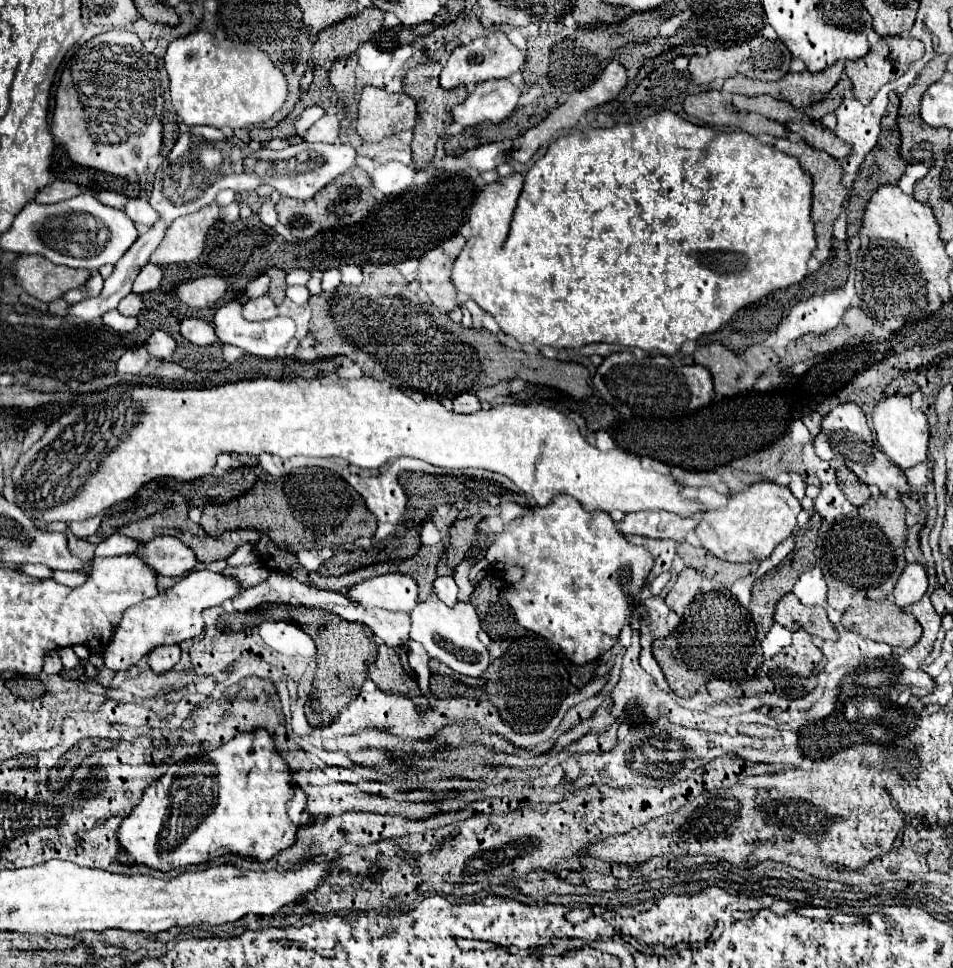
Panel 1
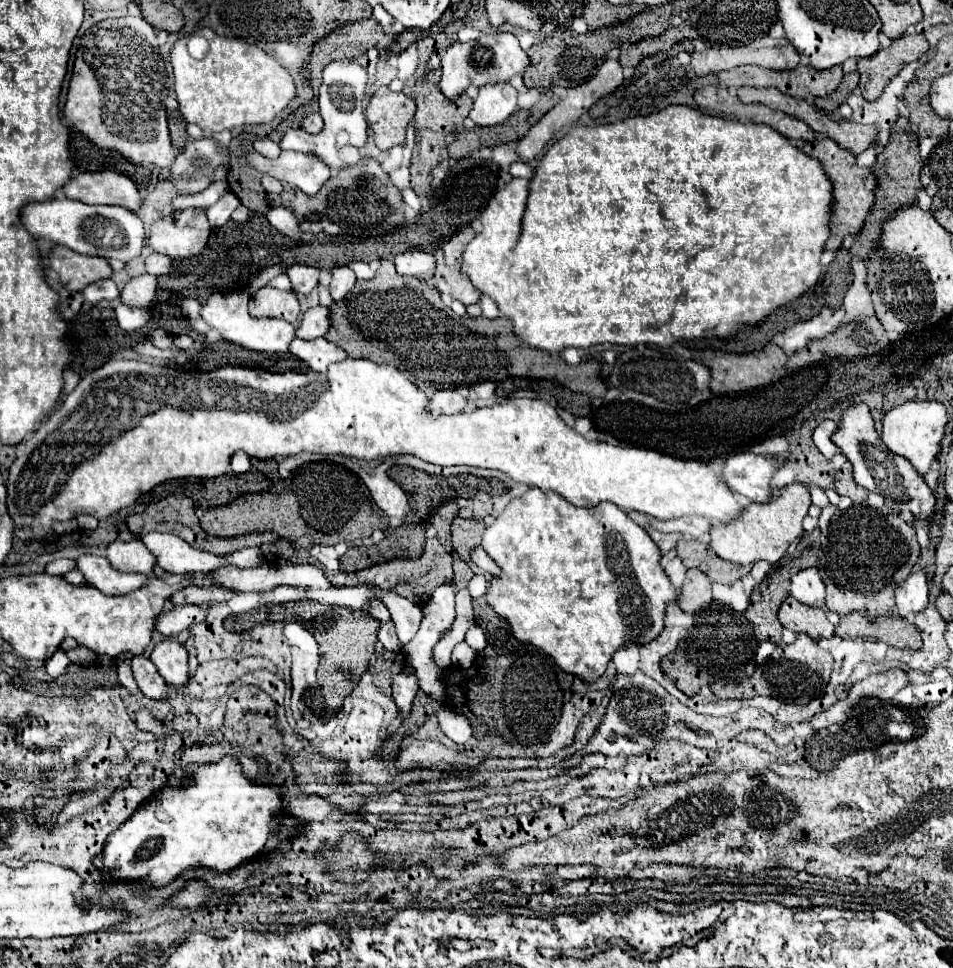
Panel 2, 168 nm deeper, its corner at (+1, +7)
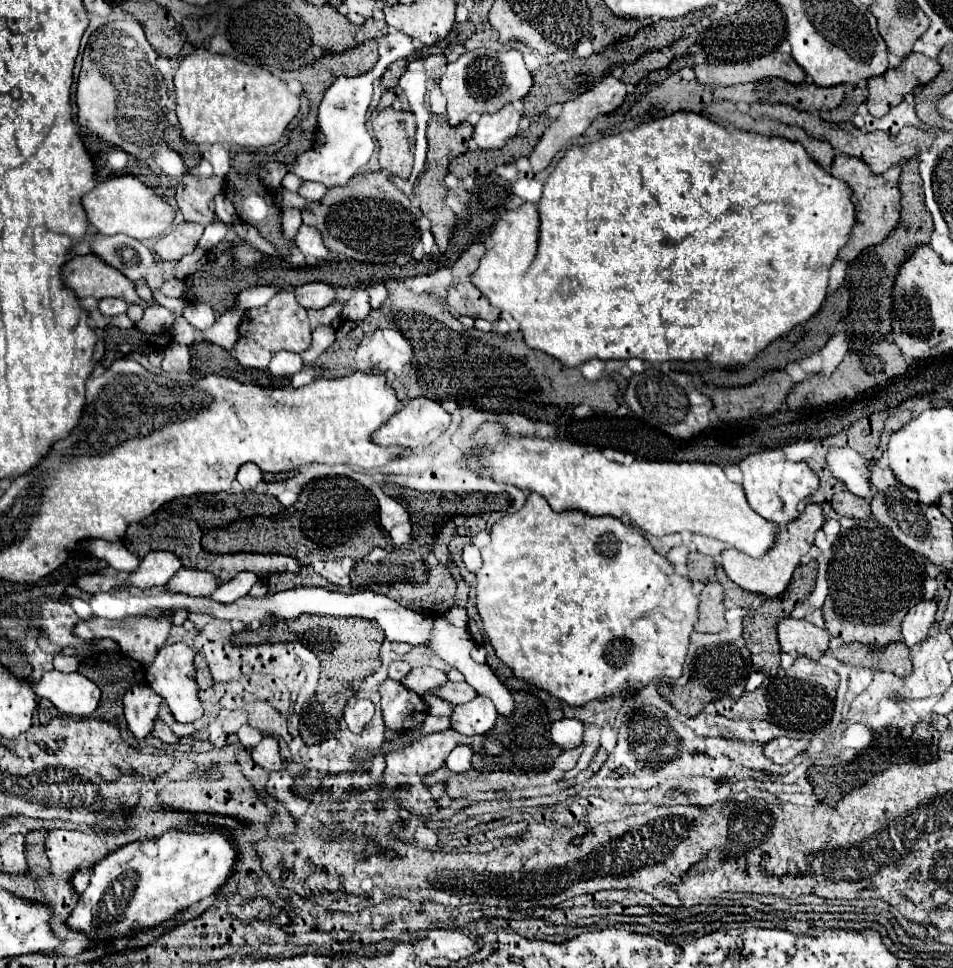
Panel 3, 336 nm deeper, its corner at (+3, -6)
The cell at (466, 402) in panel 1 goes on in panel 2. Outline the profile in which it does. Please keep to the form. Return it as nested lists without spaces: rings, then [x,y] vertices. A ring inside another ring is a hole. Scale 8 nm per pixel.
[[[446,389],[446,391],[436,391],[430,397],[428,403],[428,411],[430,415],[438,417],[438,415],[454,415],[460,413],[466,407],[466,397],[456,391],[456,389]]]

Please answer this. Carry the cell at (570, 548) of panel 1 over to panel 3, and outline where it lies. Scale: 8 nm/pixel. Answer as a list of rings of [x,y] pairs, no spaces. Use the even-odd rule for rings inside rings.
[[[532,492],[528,494],[528,500],[522,510],[514,514],[506,514],[500,522],[492,526],[490,532],[490,544],[482,548],[482,560],[484,566],[476,572],[478,578],[478,592],[476,592],[476,606],[478,614],[484,622],[484,628],[488,632],[488,638],[498,654],[498,658],[514,670],[516,676],[536,684],[538,688],[550,692],[552,696],[568,702],[570,706],[582,706],[590,700],[612,696],[626,690],[626,682],[630,682],[632,692],[638,692],[644,684],[650,680],[660,678],[678,678],[682,674],[684,656],[688,650],[688,638],[692,632],[694,622],[698,620],[698,596],[692,594],[692,582],[684,576],[678,576],[674,572],[674,566],[662,558],[642,536],[642,532],[630,524],[622,524],[622,520],[614,516],[588,516],[582,512],[554,512],[548,502]]]

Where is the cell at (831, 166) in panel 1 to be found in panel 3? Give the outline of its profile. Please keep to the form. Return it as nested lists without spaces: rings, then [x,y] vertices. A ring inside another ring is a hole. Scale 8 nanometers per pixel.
[[[836,154],[832,166],[830,166],[830,174],[842,182],[848,184],[850,192],[852,192],[852,202],[856,206],[858,212],[858,222],[850,232],[850,240],[848,244],[838,252],[840,260],[854,260],[864,248],[880,244],[884,240],[884,236],[888,236],[888,232],[892,228],[896,228],[898,220],[900,220],[900,190],[898,184],[894,182],[886,182],[882,176],[876,176],[864,162],[860,162],[858,158],[852,156],[844,156],[844,154]]]

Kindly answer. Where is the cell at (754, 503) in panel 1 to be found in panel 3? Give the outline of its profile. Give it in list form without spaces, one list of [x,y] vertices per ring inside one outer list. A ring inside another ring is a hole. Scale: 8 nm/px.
[[[806,504],[796,520],[784,524],[778,530],[774,546],[762,558],[750,558],[748,554],[742,554],[736,548],[726,548],[720,554],[722,568],[724,568],[726,576],[732,582],[736,582],[740,588],[744,588],[748,592],[762,592],[762,594],[766,592],[768,598],[774,598],[774,596],[778,596],[788,586],[794,568],[798,566],[800,558],[810,550],[810,546],[814,542],[814,534],[816,534],[816,530],[822,528],[822,524],[824,524],[822,508],[818,504]]]

